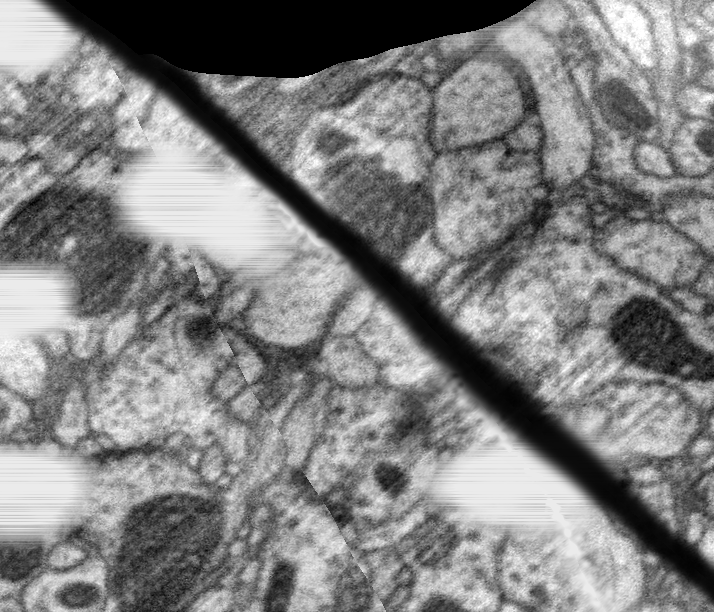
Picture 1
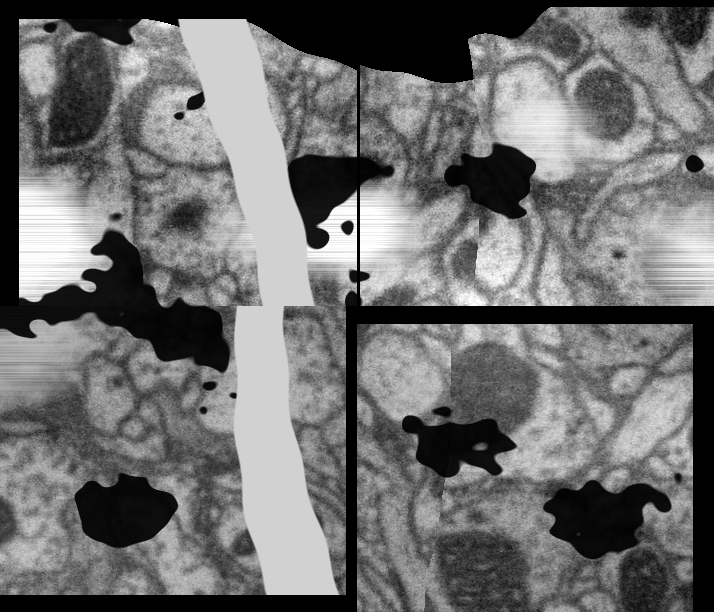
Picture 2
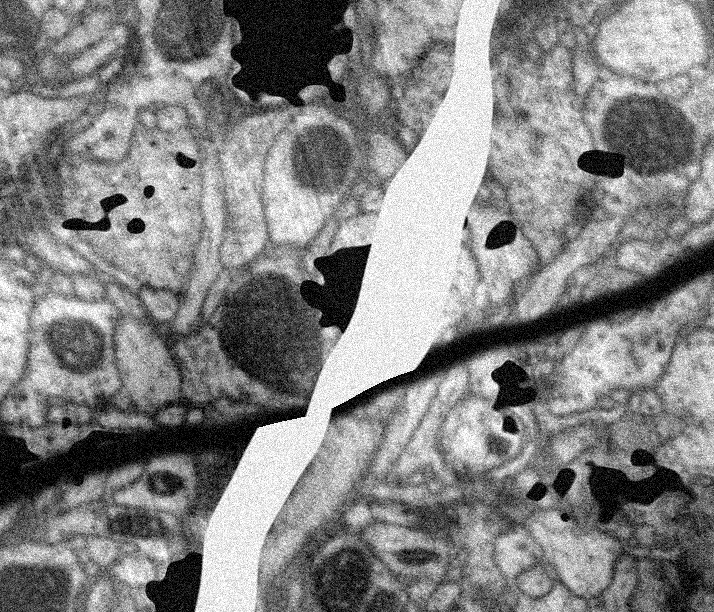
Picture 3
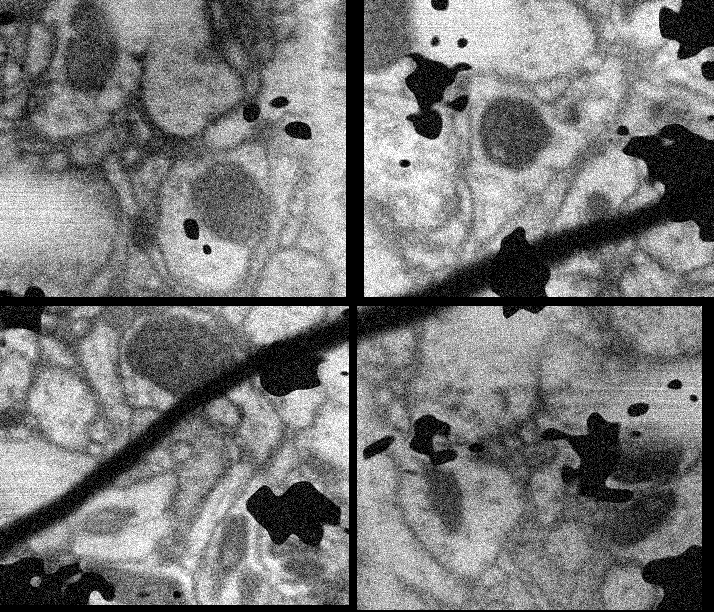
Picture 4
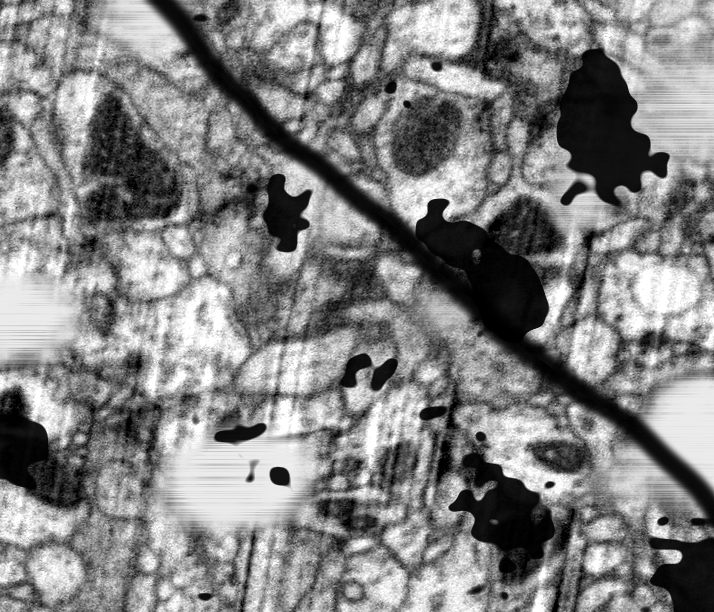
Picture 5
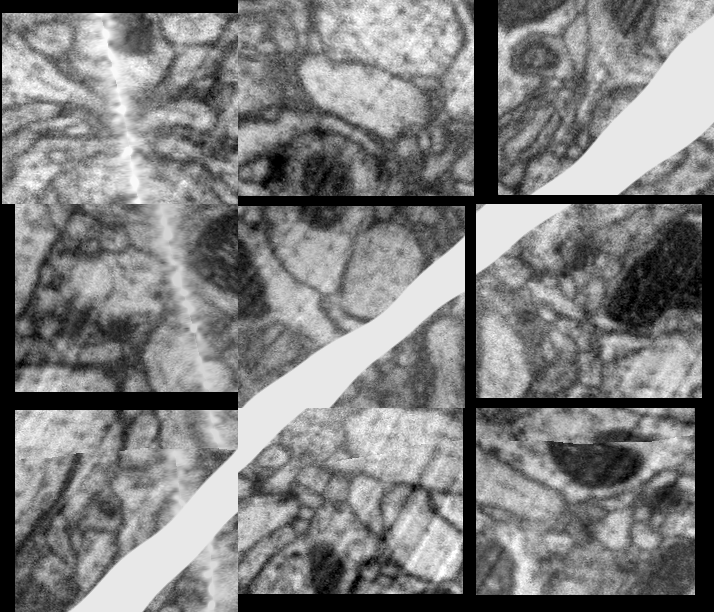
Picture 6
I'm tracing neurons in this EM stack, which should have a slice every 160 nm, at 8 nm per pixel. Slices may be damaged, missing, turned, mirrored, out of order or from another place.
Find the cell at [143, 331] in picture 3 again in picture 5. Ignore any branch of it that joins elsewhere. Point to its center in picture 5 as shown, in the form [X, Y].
[590, 348]

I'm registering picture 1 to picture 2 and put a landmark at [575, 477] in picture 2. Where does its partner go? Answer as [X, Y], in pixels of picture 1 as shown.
[101, 442]

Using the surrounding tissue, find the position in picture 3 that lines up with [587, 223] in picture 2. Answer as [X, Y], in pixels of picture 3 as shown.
[199, 141]

